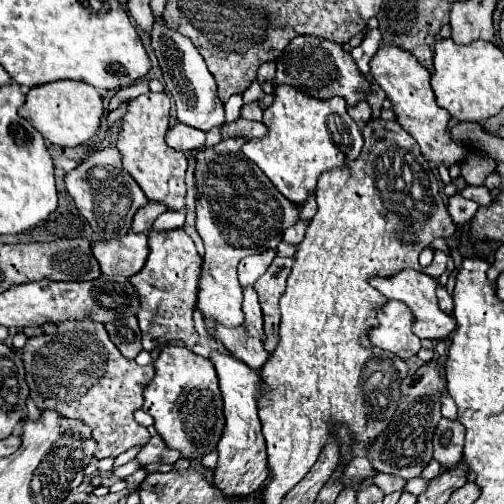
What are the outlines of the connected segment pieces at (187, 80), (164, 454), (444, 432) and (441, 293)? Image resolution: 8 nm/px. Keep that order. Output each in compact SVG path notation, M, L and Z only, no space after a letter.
M164 20L156 22L152 28L152 48L160 62L166 90L172 94L176 102L177 119L188 126L194 126L202 132L212 130L214 126L222 126L226 122L224 106L220 104L220 98L216 96L216 82L212 74L208 72L204 58L196 50L196 46L178 32L168 30Z
M152 436L150 442L140 450L140 454L136 456L140 466L146 466L146 464L152 464L152 462L158 462L158 464L174 464L182 454L168 448L166 442L160 438L160 436Z
M442 418L432 436L434 458L442 464L442 468L450 468L452 464L462 460L464 450L464 426L458 420Z
M438 284L438 302L446 314L452 314L452 296L446 292L446 286Z

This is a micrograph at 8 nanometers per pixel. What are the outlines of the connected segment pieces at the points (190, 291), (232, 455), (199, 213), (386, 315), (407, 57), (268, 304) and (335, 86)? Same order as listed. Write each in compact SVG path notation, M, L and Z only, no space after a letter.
M182 228L166 232L150 230L148 244L150 256L144 268L130 278L130 284L136 288L140 300L140 310L136 316L142 332L142 346L144 350L152 352L156 346L180 340L190 348L198 340L192 322L192 312L196 306L196 278L200 274L202 258L198 256L192 238Z
M220 354L210 358L220 380L220 392L224 398L224 430L218 442L218 466L214 470L214 488L218 488L224 496L244 498L256 492L268 476L268 456L264 452L264 436L260 432L260 418L258 418L258 374L252 372L242 360L234 354Z
M228 138L218 142L214 148L208 148L196 156L196 230L204 240L206 254L204 254L204 264L202 264L202 278L200 278L200 292L198 292L198 310L202 312L204 318L212 318L214 324L224 324L228 328L238 328L244 322L242 314L242 286L236 276L236 266L240 258L252 254L252 252L262 252L266 248L274 250L284 236L284 230L296 224L300 218L300 206L290 204L278 190L276 186L252 164L242 154L242 144L244 138Z
M390 300L382 310L378 310L380 326L370 330L370 340L374 346L394 352L396 356L408 360L420 350L420 338L412 332L414 316L402 302Z
M380 46L370 62L370 74L392 102L398 124L418 142L426 160L434 162L436 166L444 164L446 168L462 164L466 160L470 148L464 142L452 140L448 128L452 116L436 104L434 92L430 88L430 72L414 58L414 54L404 52L396 46Z
M276 256L274 264L270 264L268 272L254 284L254 290L260 298L260 306L264 312L264 350L272 352L278 346L278 324L280 324L280 310L278 302L284 296L286 280L294 266L294 258L280 258Z
M296 36L278 56L274 86L280 84L290 84L296 90L320 100L342 96L348 104L358 104L368 92L368 80L358 72L352 56L346 54L338 42L316 36Z

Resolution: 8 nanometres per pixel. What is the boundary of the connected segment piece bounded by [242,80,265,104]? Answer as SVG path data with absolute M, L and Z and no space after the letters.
M254 80L252 84L249 86L248 90L243 94L243 101L245 104L250 104L256 100L261 99L265 95L261 86L259 85L257 80Z

